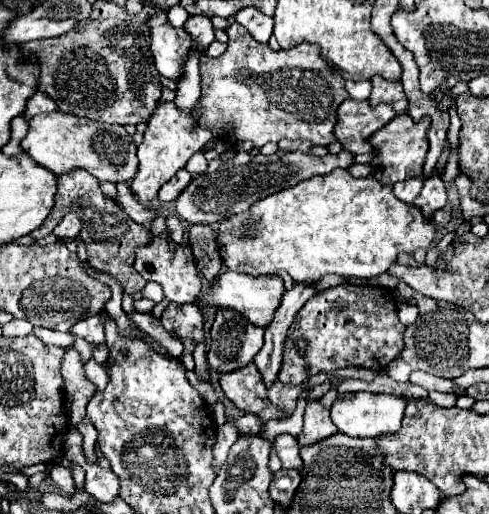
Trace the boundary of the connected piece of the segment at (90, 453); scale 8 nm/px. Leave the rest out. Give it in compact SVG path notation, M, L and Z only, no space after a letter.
M84 417L78 425L76 425L76 429L80 431L80 435L82 435L82 451L84 451L84 455L86 455L86 459L90 461L90 463L96 463L98 465L98 455L96 455L96 429L94 429L94 425L90 423L90 419L88 417Z

